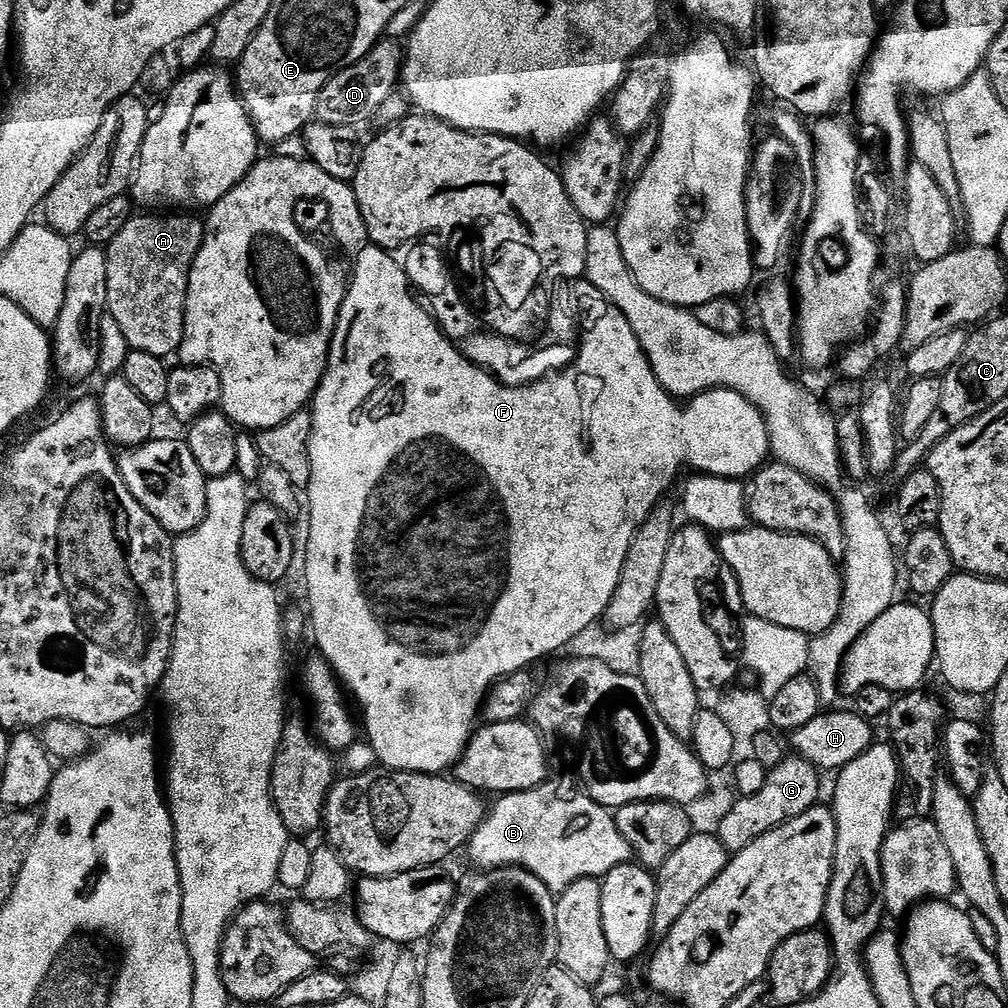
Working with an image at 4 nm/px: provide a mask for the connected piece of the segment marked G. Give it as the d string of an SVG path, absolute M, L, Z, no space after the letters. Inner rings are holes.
M795 754L785 755L779 766L769 771L766 782L758 794L740 796L733 802L733 808L714 835L722 842L722 846L729 854L746 850L750 842L762 838L770 830L782 826L787 820L798 818L798 814L806 814L806 810L817 807L820 796L821 773L808 760Z

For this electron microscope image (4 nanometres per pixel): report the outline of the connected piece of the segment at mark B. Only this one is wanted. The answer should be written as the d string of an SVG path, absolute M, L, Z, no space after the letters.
M545 782L538 785L536 788L531 788L525 792L510 792L499 797L500 800L496 805L489 807L485 811L483 820L480 821L479 826L477 826L475 832L472 833L471 840L468 841L466 845L466 853L473 860L475 867L480 870L491 870L494 868L525 868L530 874L537 876L541 882L548 887L554 894L559 894L564 892L570 887L574 882L578 882L582 878L587 876L593 878L603 878L610 870L614 870L614 866L619 864L629 863L633 859L632 847L630 842L626 842L626 838L622 838L622 834L618 830L616 825L616 817L613 815L609 809L602 807L598 802L594 802L586 793L582 790L575 790L576 792L571 792L570 789L555 788L552 782Z

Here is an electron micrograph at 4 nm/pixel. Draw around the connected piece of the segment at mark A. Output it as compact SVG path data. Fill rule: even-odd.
M142 214L128 220L120 233L106 244L106 298L107 315L118 322L122 338L126 338L133 352L145 352L161 358L179 353L184 337L184 307L188 297L188 275L194 258L202 246L204 220L192 216L168 216L172 214Z

